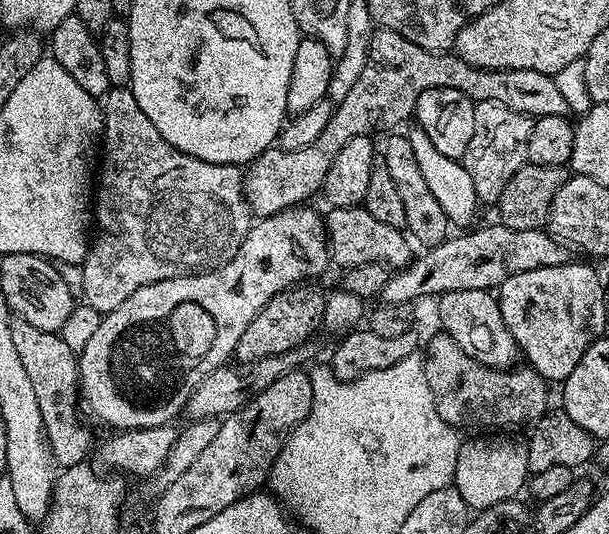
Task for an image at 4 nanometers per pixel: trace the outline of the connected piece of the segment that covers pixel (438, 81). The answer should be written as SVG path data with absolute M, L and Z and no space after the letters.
M378 28L372 33L370 52L366 56L366 68L354 83L354 88L346 95L346 100L335 103L330 124L322 131L322 136L306 148L263 150L254 161L247 163L243 171L244 199L257 219L269 218L278 212L307 203L321 193L326 172L334 164L334 156L346 148L354 136L375 135L375 130L392 132L399 122L413 117L418 96L426 88L458 88L462 96L470 96L474 103L498 100L514 112L527 114L535 120L542 116L565 116L568 105L562 92L558 92L555 77L533 70L483 70L466 64L454 52L437 52L418 48L406 36Z

